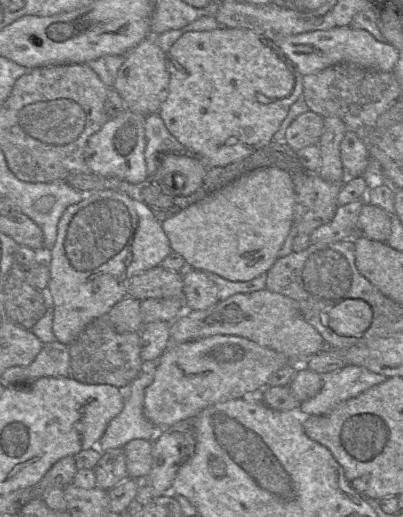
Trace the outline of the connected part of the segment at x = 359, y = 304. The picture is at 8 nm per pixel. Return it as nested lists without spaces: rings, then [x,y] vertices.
[[[346,299],[335,306],[326,306],[319,314],[324,327],[353,337],[353,341],[345,343],[344,348],[365,345],[362,334],[370,327],[372,319],[372,308],[362,299]]]

